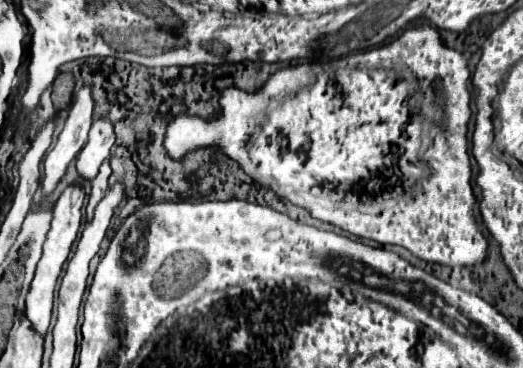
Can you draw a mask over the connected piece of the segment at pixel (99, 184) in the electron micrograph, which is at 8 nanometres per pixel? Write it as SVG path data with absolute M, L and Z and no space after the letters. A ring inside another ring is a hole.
M106 158L100 166L100 172L98 176L92 180L92 194L90 194L90 200L88 200L88 206L86 206L86 214L88 214L88 220L92 218L92 212L94 212L94 206L104 198L106 190L108 190L108 178L112 174L112 168L110 168L110 158Z

